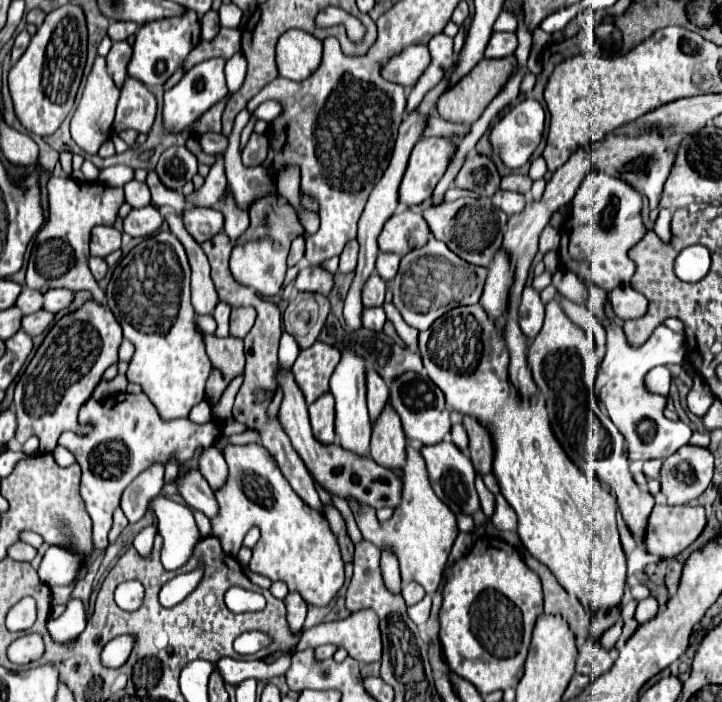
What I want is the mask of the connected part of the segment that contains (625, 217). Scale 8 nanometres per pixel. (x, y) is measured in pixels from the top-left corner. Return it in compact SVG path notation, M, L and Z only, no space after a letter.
M591 171L577 189L571 201L571 213L561 229L561 265L607 291L619 285L629 285L635 273L635 263L627 257L627 251L639 243L643 235L641 193L623 179L603 171Z

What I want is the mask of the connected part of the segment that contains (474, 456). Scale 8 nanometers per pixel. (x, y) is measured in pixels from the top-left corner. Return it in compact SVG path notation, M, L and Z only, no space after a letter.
M463 417L463 425L469 431L469 451L471 451L471 461L481 475L491 473L493 467L493 439L489 431L471 417Z

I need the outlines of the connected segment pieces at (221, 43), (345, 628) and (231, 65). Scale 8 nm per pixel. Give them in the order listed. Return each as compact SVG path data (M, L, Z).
M221 27L219 33L217 33L217 37L213 41L201 39L201 43L183 61L183 71L189 71L193 65L197 65L197 63L201 63L201 61L205 61L209 57L229 59L239 49L241 49L241 31L239 29Z
M365 609L365 611L351 613L343 621L319 623L319 625L303 631L301 641L295 647L295 651L307 649L307 647L319 647L323 643L333 643L337 647L345 647L349 657L353 657L359 663L375 663L375 661L379 661L381 659L381 631L377 627L377 615L373 615L373 611L369 611L369 609Z
M241 53L233 55L227 65L225 65L225 75L227 75L227 87L229 87L229 93L235 93L241 85L243 85L243 79L245 79L245 57Z

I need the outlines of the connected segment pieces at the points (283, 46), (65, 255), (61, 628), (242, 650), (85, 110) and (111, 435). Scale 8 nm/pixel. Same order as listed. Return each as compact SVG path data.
M289 29L277 41L277 71L291 81L307 79L321 61L321 41L305 31Z
M49 177L47 181L47 219L39 229L33 245L33 253L27 265L27 287L45 293L55 287L79 291L97 287L87 259L89 259L89 235L95 225L113 225L121 203L125 201L123 189L109 189L101 183L79 183L71 177Z
M71 599L61 617L47 621L47 631L55 643L67 645L85 629L85 623L87 623L87 615L83 603L79 599Z
M245 631L235 639L233 645L239 655L247 655L247 653L253 653L253 649L263 649L271 645L271 637L263 631Z
M97 55L93 69L87 77L81 103L79 103L73 119L71 119L71 137L83 151L97 153L101 143L111 137L111 125L113 125L117 101L119 101L119 89L113 87L113 79L109 79L109 73L107 73L107 67L105 67L105 57Z
M143 393L123 395L119 401L117 394L109 395L104 401L89 399L79 411L79 421L91 421L93 431L85 437L73 431L65 431L59 437L59 445L69 449L81 465L81 497L85 501L87 513L93 519L93 545L97 551L107 547L107 533L113 523L113 511L119 507L125 487L139 473L143 473L155 461L169 461L171 455L177 455L179 463L183 463L197 451L197 447L201 449L213 445L221 433L215 421L197 425L189 419L161 419L151 399Z

